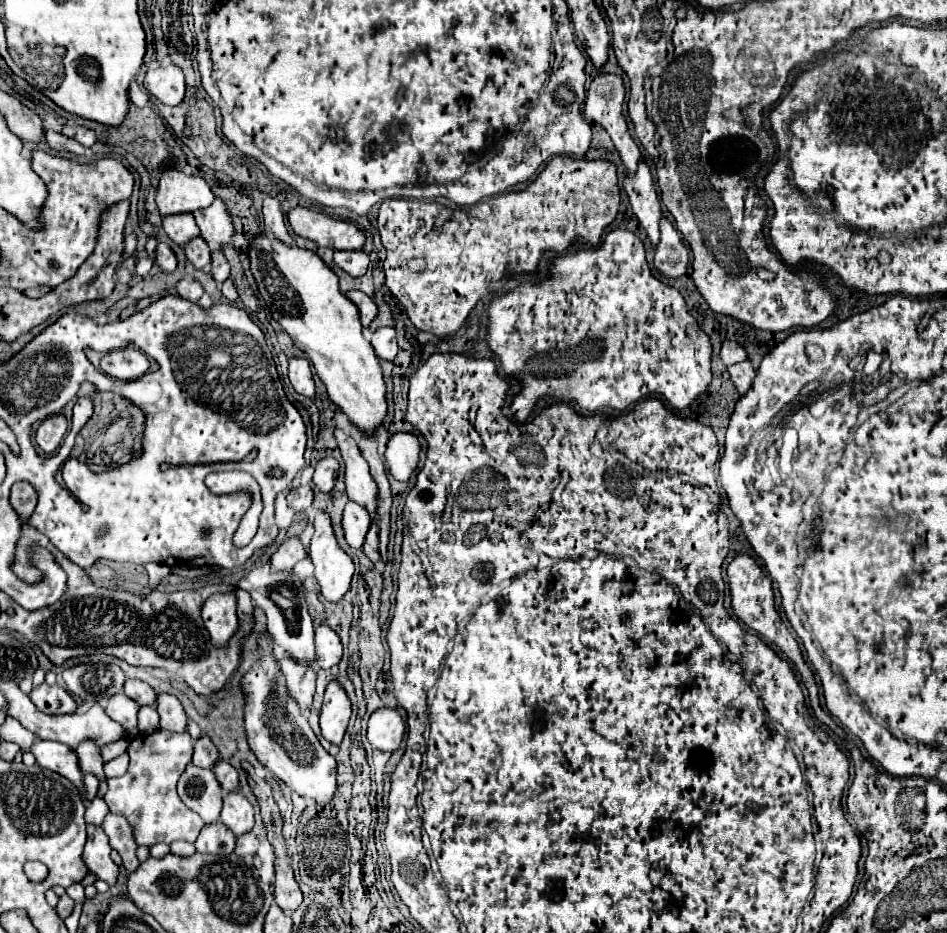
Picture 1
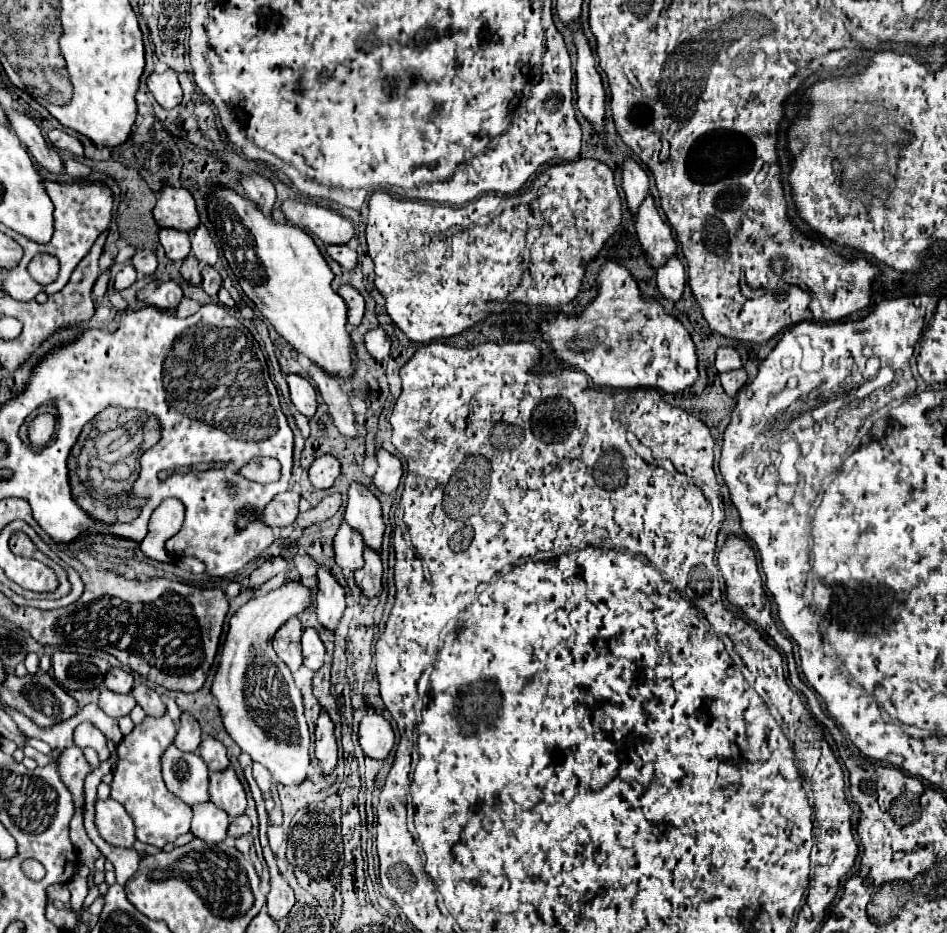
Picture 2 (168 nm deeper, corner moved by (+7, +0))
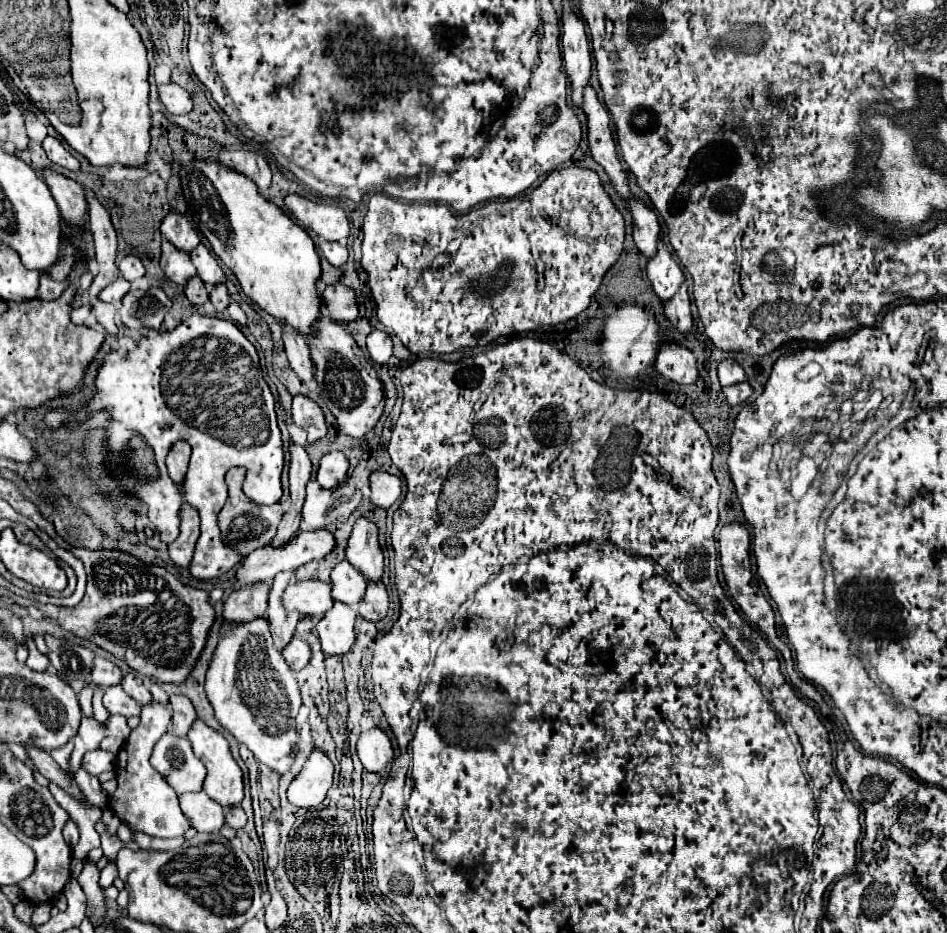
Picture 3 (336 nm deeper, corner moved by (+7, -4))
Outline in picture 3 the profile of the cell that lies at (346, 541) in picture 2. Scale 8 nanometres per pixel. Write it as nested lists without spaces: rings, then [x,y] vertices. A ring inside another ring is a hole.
[[[343,559],[339,565],[335,565],[335,569],[331,571],[331,595],[337,601],[343,601],[347,605],[353,605],[357,601],[361,601],[361,595],[365,593],[365,575],[349,565],[347,559]]]

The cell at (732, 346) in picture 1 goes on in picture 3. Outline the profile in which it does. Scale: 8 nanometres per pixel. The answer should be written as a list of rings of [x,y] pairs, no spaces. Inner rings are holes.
[[[723,359],[719,363],[719,381],[721,385],[733,385],[733,383],[741,383],[747,381],[741,365],[733,359]]]

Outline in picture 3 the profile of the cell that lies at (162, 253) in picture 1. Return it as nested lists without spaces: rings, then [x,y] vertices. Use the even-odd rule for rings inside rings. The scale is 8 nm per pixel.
[[[127,255],[119,261],[119,273],[121,277],[125,277],[127,281],[133,281],[137,277],[143,277],[145,275],[145,267],[141,263],[139,257],[133,257],[133,255]]]

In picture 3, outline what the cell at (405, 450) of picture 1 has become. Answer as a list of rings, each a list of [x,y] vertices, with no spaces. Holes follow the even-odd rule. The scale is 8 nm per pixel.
[[[375,471],[371,475],[371,503],[389,509],[401,495],[401,479],[387,471]]]

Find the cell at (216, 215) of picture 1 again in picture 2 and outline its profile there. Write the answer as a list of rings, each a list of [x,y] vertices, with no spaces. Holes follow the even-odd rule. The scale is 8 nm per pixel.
[[[199,227],[199,229],[193,229],[189,237],[191,237],[191,251],[197,257],[197,261],[213,267],[219,259],[219,249],[213,243],[209,231],[205,227]]]

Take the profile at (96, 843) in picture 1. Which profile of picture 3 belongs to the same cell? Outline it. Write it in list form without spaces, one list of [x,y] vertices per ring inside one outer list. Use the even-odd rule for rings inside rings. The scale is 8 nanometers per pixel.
[[[101,749],[89,751],[89,753],[83,755],[81,767],[89,775],[99,775],[101,771],[113,771],[113,767],[115,767],[115,755],[109,753],[109,751],[101,751]]]

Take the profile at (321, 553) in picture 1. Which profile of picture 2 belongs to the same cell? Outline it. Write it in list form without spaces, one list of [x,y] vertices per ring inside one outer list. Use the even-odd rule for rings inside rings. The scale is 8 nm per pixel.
[[[319,565],[317,579],[319,579],[319,591],[317,591],[317,599],[315,599],[317,619],[319,619],[319,623],[327,631],[335,633],[335,629],[339,625],[339,619],[343,617],[343,611],[347,607],[347,603],[345,603],[345,591],[333,579],[333,575],[329,573],[329,569],[323,567],[323,565]]]

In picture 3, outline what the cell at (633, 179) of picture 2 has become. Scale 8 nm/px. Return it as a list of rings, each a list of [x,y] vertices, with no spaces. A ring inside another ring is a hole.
[[[631,197],[627,207],[629,207],[631,215],[633,215],[633,239],[635,239],[635,245],[639,247],[639,251],[645,257],[651,259],[653,253],[657,251],[657,235],[659,235],[657,215],[639,197]]]

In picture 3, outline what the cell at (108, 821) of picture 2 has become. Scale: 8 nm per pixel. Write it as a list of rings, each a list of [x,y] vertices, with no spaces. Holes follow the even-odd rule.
[[[79,769],[79,771],[75,773],[75,783],[77,783],[77,787],[79,787],[81,793],[83,793],[83,797],[85,797],[89,803],[93,803],[93,805],[97,805],[97,807],[101,807],[101,809],[109,807],[109,799],[107,799],[107,795],[105,795],[105,791],[101,789],[101,783],[99,783],[97,777],[89,777],[89,773],[85,773],[83,769]]]

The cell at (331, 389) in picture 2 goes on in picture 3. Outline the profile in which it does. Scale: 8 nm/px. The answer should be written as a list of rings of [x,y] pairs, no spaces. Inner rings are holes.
[[[283,327],[283,341],[285,341],[285,353],[289,359],[289,365],[297,373],[297,377],[301,381],[307,381],[307,379],[313,381],[315,365],[311,361],[311,351],[309,351],[307,339],[293,333],[293,329]]]

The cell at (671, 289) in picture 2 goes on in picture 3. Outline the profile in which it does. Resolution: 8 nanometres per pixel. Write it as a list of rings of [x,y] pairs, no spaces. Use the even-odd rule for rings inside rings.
[[[683,283],[681,289],[663,303],[667,319],[683,333],[689,333],[693,327],[693,317],[691,317],[691,301],[687,295],[687,285]]]

